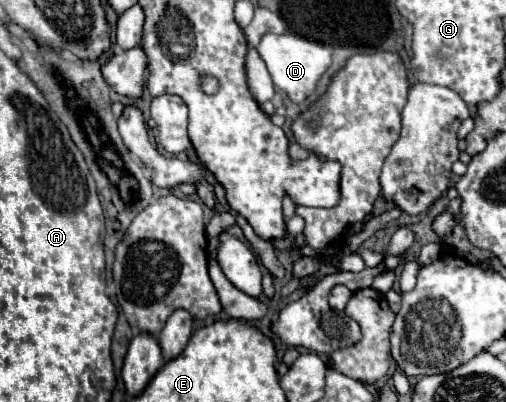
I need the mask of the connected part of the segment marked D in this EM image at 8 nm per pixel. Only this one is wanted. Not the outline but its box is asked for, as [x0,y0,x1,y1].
[257,34,333,104]

